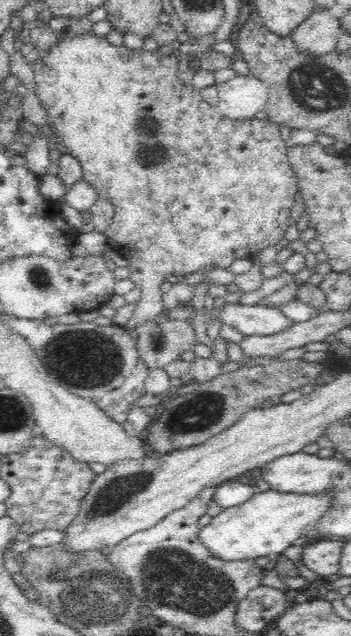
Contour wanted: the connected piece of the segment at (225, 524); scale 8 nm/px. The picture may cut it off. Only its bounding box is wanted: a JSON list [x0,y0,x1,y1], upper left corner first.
[199,490,333,561]

